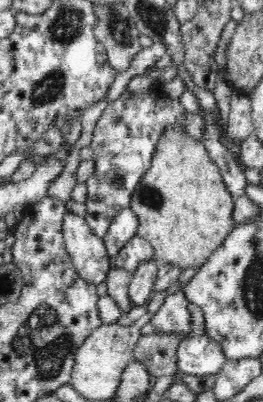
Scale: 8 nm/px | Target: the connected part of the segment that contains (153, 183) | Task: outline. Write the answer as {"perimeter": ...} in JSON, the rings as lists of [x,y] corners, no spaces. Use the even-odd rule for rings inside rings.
{"perimeter":[[[176,124],[168,125],[164,129],[164,134],[160,136],[156,146],[156,152],[151,158],[151,165],[149,169],[145,171],[137,182],[136,188],[133,190],[131,201],[129,206],[133,210],[133,213],[138,217],[137,235],[145,238],[152,248],[154,249],[155,260],[162,263],[176,263],[183,269],[192,267],[198,270],[206,261],[207,258],[224,242],[224,239],[232,232],[232,229],[237,226],[232,218],[233,213],[233,196],[230,191],[226,188],[223,181],[223,176],[221,175],[219,166],[212,161],[207,149],[204,147],[203,142],[198,142],[188,134],[188,131],[184,127],[178,127]]]}

